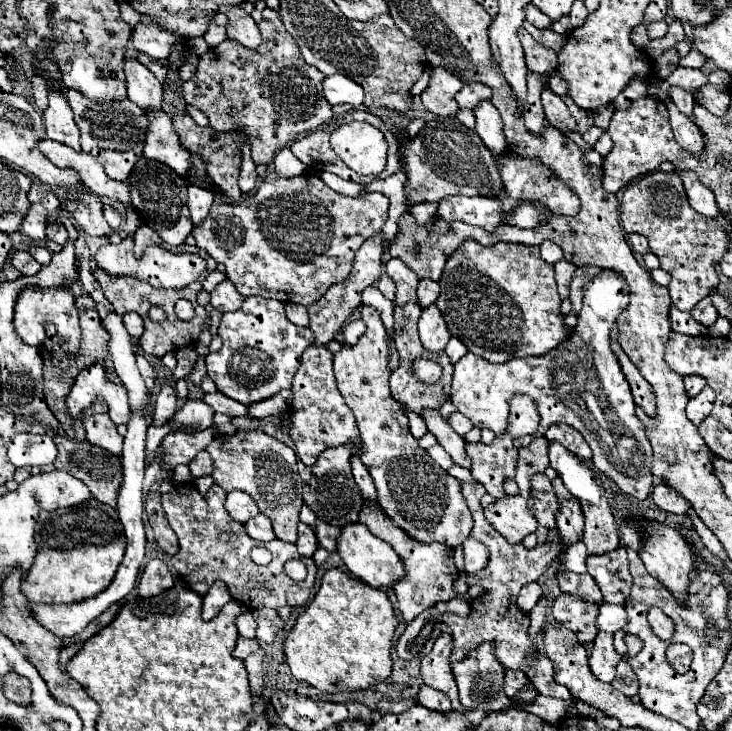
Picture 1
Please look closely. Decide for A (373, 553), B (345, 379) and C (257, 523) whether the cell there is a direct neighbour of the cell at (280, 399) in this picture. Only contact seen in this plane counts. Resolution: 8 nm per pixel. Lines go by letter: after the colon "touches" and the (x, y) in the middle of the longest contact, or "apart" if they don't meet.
A: apart
B: apart
C: apart

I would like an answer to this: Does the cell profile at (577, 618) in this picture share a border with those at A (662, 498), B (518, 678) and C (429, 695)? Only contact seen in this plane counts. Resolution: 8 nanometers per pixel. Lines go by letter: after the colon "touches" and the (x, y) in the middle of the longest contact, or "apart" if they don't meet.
A: apart
B: apart
C: apart

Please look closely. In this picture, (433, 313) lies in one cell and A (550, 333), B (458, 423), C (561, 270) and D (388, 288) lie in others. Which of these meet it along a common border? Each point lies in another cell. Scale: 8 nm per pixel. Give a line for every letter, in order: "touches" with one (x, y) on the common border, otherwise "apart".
A: touches (443, 319)
B: apart
C: apart
D: apart

